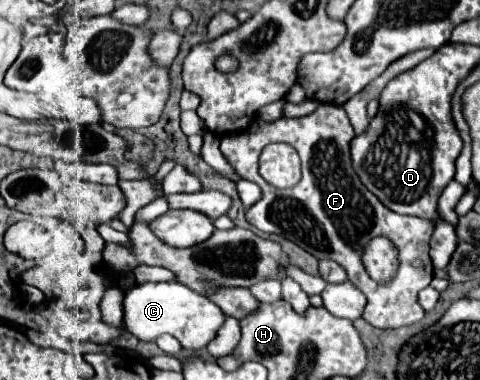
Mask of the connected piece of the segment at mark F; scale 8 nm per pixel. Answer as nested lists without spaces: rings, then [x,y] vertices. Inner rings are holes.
[[[320,104],[312,114],[302,116],[302,118],[278,118],[274,122],[264,122],[262,118],[256,118],[250,122],[250,126],[246,130],[240,132],[230,132],[230,134],[222,134],[220,136],[220,152],[224,154],[224,158],[228,160],[228,164],[236,170],[238,176],[254,182],[260,186],[262,190],[262,198],[246,208],[246,220],[256,226],[258,230],[266,232],[266,234],[280,234],[288,240],[292,240],[294,244],[298,244],[300,248],[308,250],[312,256],[316,256],[318,260],[334,260],[338,262],[346,274],[348,280],[364,292],[366,296],[366,308],[362,318],[372,324],[374,328],[386,330],[386,328],[400,328],[400,326],[410,326],[414,322],[420,322],[424,318],[424,310],[418,304],[418,292],[422,288],[426,288],[432,280],[432,262],[428,256],[428,244],[432,238],[432,230],[434,230],[434,222],[432,220],[424,220],[420,216],[410,216],[410,214],[396,214],[392,210],[388,210],[370,190],[362,190],[362,182],[358,180],[356,172],[352,170],[350,164],[350,152],[348,152],[348,144],[354,136],[354,128],[344,112],[342,106],[336,104]],[[270,142],[286,142],[292,148],[296,148],[300,160],[302,160],[302,180],[286,190],[278,190],[274,186],[270,186],[268,182],[264,182],[264,178],[258,174],[258,156],[262,152],[262,148]],[[378,236],[386,236],[398,250],[398,270],[394,274],[394,278],[390,282],[376,282],[374,278],[368,276],[364,264],[362,264],[362,254],[364,254],[364,246]]]

